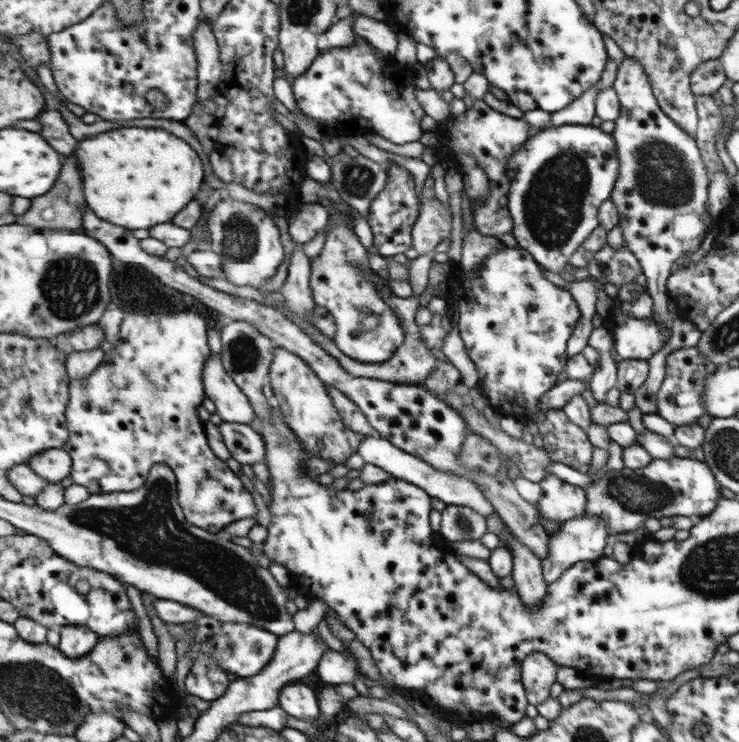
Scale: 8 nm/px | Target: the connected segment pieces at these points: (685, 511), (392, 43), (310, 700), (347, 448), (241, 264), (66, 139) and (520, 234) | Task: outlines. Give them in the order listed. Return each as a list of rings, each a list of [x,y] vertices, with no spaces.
[[[681,455],[668,460],[654,458],[644,467],[633,469],[625,466],[620,471],[605,470],[594,477],[594,482],[584,487],[587,504],[582,516],[602,516],[610,533],[614,534],[642,529],[648,517],[689,516],[696,520],[713,512],[722,497],[720,487],[704,461]]]
[[[359,14],[352,28],[354,34],[368,41],[385,56],[392,57],[398,46],[397,32],[383,23],[380,17],[372,18]]]
[[[304,683],[286,685],[282,690],[280,705],[291,716],[302,721],[315,722],[322,714],[318,693]]]
[[[277,347],[276,351],[269,382],[274,390],[275,401],[286,415],[286,421],[302,439],[309,458],[322,457],[332,459],[336,465],[346,464],[346,460],[357,452],[366,435],[346,426],[334,398],[330,396],[328,384],[303,356],[284,347]]]
[[[234,198],[221,199],[213,209],[209,217],[209,229],[212,233],[213,241],[210,249],[225,257],[226,278],[237,286],[250,286],[260,289],[264,281],[271,276],[276,276],[276,271],[286,258],[286,250],[282,244],[282,232],[274,220],[274,214],[266,212],[260,206],[250,202],[240,202]]]
[[[48,106],[42,111],[39,121],[43,124],[40,133],[46,136],[46,140],[49,140],[50,144],[54,144],[54,148],[58,148],[58,152],[62,152],[62,154],[76,152],[78,140],[72,136],[70,124],[62,116],[62,112],[53,106]]]
[[[591,124],[546,127],[526,140],[524,146],[514,151],[510,159],[506,159],[506,172],[510,176],[508,205],[510,216],[513,217],[511,234],[519,247],[530,252],[533,260],[547,271],[558,275],[566,271],[574,252],[601,225],[600,208],[602,203],[610,199],[612,190],[616,188],[620,168],[617,141],[612,133],[606,133]]]

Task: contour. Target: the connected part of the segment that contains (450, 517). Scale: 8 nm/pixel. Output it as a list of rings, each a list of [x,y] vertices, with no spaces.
[[[447,505],[441,511],[438,532],[448,542],[480,540],[486,533],[486,520],[481,513],[468,506]]]

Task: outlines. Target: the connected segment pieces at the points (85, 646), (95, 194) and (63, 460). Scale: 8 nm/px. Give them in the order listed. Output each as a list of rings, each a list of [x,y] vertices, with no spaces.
[[[66,625],[61,630],[60,650],[70,658],[84,658],[98,646],[102,636],[86,625]]]
[[[120,128],[86,138],[80,142],[78,156],[90,206],[102,218],[130,230],[172,222],[196,199],[206,180],[198,152],[186,140],[160,128]]]
[[[51,448],[42,455],[34,456],[28,464],[32,465],[40,476],[52,483],[72,477],[74,459],[70,452],[63,448]]]

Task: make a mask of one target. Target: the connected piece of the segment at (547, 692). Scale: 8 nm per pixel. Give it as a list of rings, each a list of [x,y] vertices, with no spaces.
[[[534,652],[526,664],[521,664],[521,680],[526,680],[525,694],[529,704],[534,706],[546,703],[552,695],[556,682],[556,664],[542,652]]]

